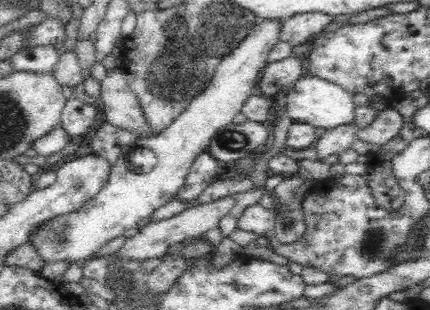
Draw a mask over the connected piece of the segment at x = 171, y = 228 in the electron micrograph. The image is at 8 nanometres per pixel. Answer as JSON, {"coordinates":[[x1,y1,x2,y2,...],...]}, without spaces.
{"coordinates":[[229,194,216,198,210,202,191,205,182,212,167,219,152,220,141,231,129,238,126,243,116,252,116,256,124,256,133,260,147,260,156,256,164,256,167,248,177,242,183,243,192,237,200,237,208,230,219,227,220,220,228,214,235,205,236,194]]}

